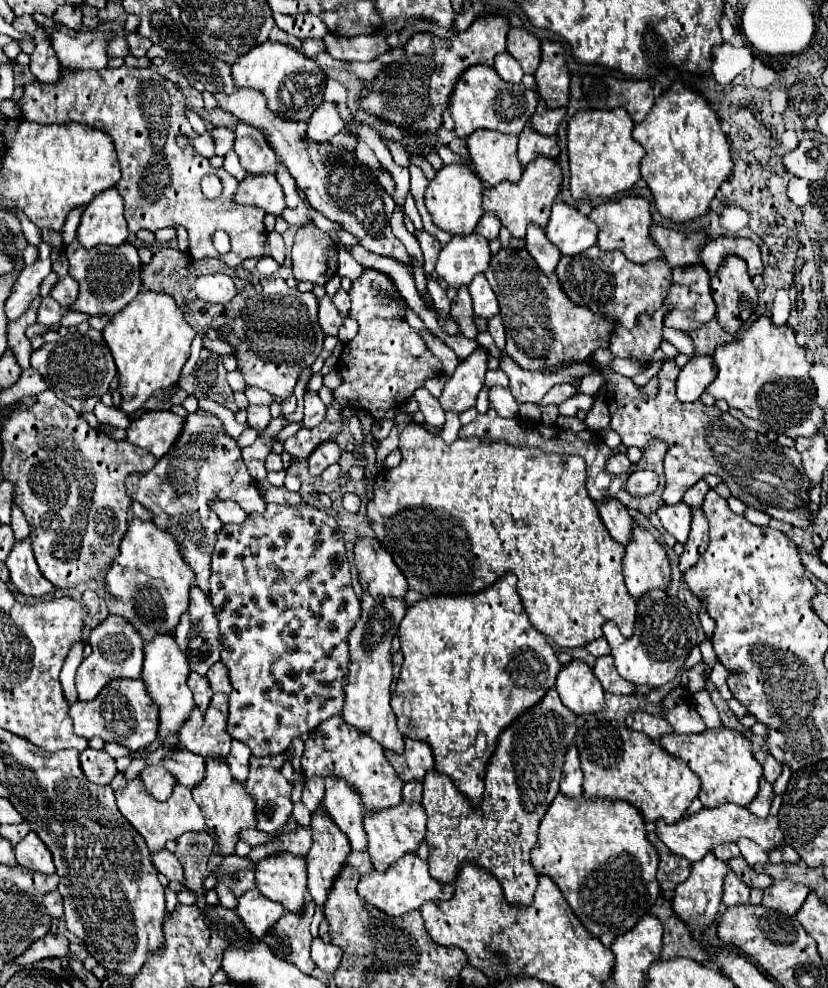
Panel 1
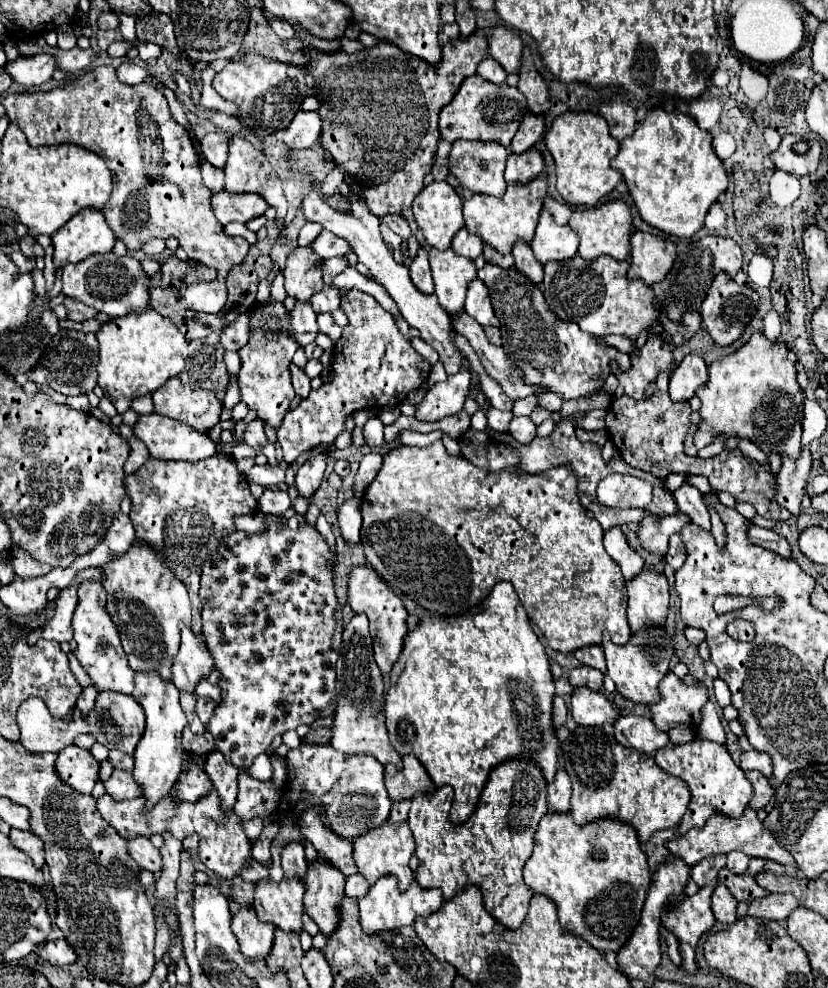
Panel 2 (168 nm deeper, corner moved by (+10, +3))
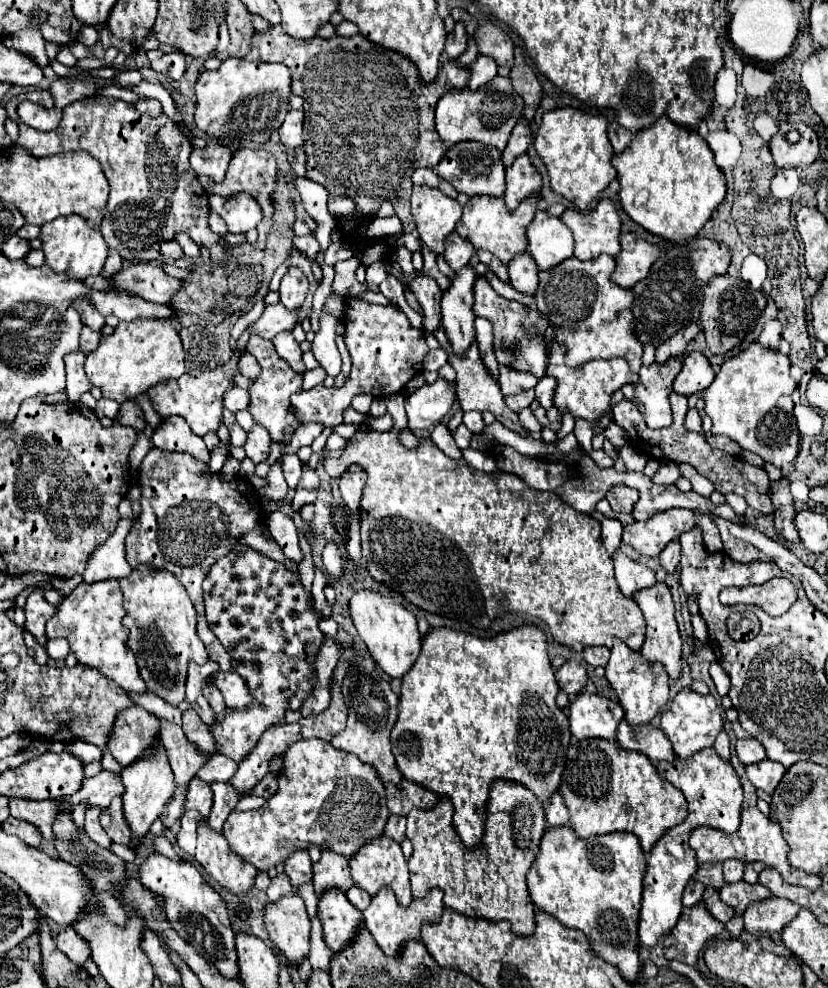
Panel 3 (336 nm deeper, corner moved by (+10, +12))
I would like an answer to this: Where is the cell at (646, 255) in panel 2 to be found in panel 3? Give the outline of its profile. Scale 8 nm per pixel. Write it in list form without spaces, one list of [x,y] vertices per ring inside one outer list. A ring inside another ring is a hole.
[[[626,233],[620,237],[622,251],[616,257],[616,271],[612,273],[612,279],[620,287],[634,287],[646,273],[650,271],[650,265],[660,257],[660,247],[654,243],[648,243],[646,239],[638,237],[636,233]]]

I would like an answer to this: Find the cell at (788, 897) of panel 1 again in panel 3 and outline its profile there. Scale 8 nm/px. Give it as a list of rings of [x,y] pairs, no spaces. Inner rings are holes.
[[[768,897],[766,901],[754,901],[750,909],[746,909],[744,919],[746,919],[746,931],[756,933],[756,935],[776,935],[788,925],[796,913],[798,905],[780,899],[780,897]]]

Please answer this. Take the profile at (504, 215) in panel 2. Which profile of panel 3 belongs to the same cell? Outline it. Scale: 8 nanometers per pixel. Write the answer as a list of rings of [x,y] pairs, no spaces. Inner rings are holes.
[[[486,195],[472,197],[464,205],[464,215],[456,225],[456,233],[470,239],[476,249],[488,249],[502,263],[508,263],[514,255],[526,251],[526,229],[528,229],[530,221],[534,219],[534,213],[538,211],[538,201],[540,201],[540,197],[526,197],[526,201],[522,201],[522,205],[518,205],[518,209],[510,211],[510,209],[506,209],[504,197],[500,197],[500,199],[486,197]]]

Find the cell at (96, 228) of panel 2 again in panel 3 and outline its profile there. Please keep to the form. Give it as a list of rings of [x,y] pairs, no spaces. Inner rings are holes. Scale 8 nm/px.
[[[78,215],[58,217],[58,219],[42,225],[40,239],[44,243],[46,265],[54,273],[70,273],[70,277],[86,279],[88,275],[98,275],[104,267],[104,261],[108,255],[108,245],[102,237],[100,227],[90,227],[90,223],[84,217],[78,217]]]

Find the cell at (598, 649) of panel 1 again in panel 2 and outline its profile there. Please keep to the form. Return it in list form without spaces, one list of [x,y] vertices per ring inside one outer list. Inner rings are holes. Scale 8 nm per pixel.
[[[584,646],[574,652],[576,660],[584,666],[598,668],[600,672],[606,672],[606,660],[604,660],[604,650],[600,646]]]

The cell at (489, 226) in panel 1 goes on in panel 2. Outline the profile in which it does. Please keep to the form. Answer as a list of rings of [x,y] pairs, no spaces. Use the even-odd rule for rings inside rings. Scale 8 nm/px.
[[[464,228],[454,236],[450,248],[452,248],[456,254],[466,256],[466,258],[470,258],[470,260],[476,260],[476,258],[482,254],[482,242],[478,242],[478,238],[474,238],[474,234],[466,234]]]

